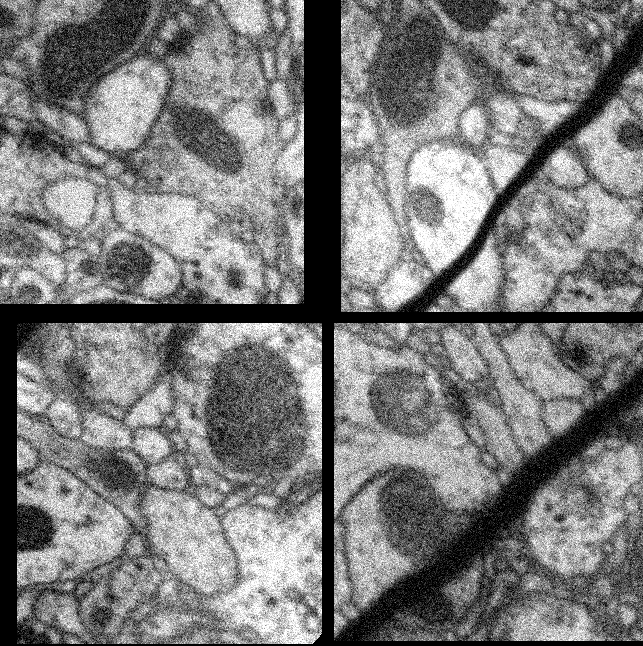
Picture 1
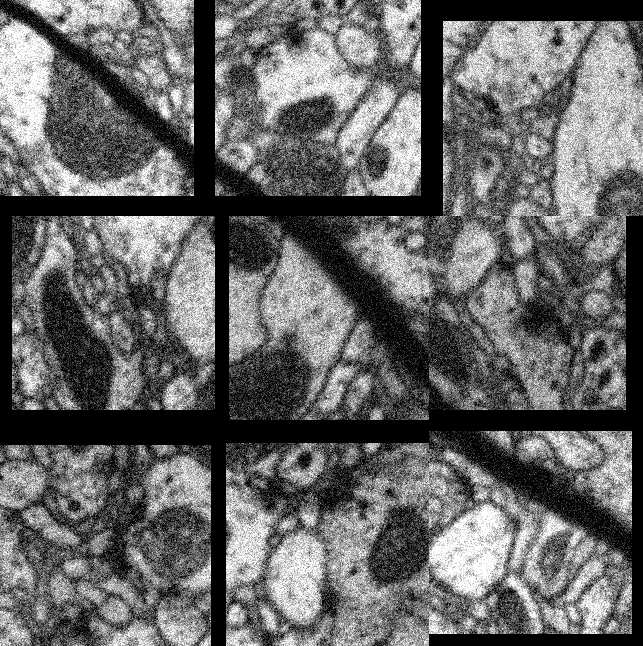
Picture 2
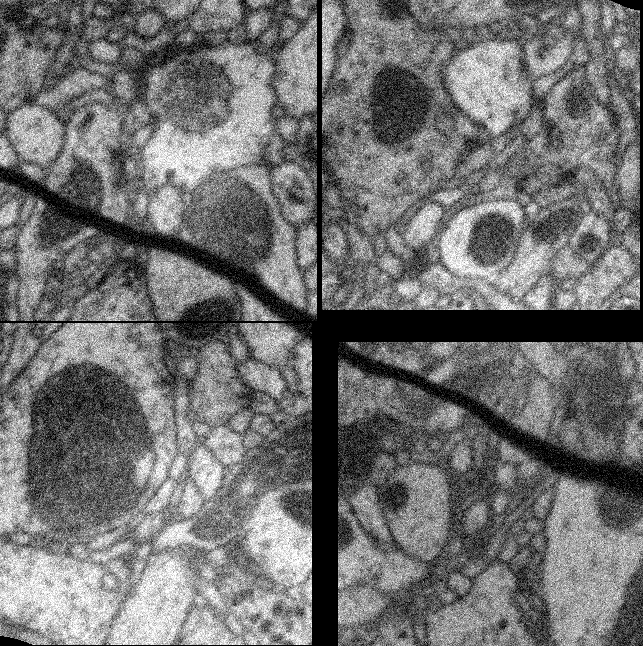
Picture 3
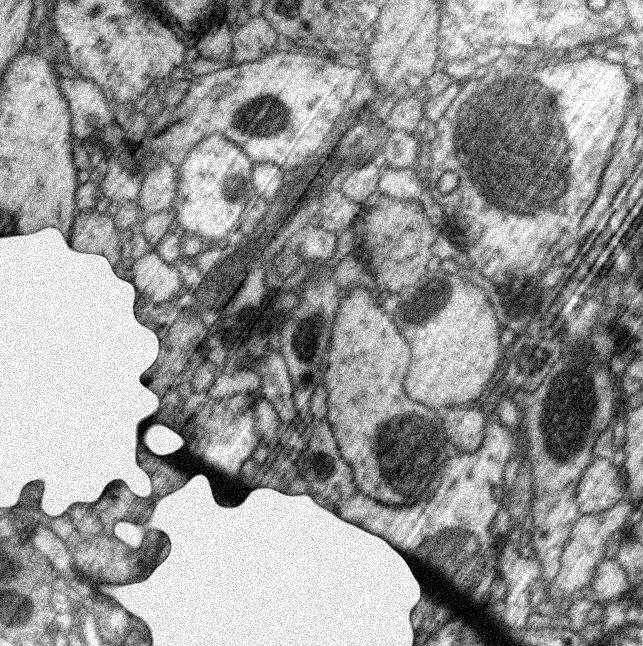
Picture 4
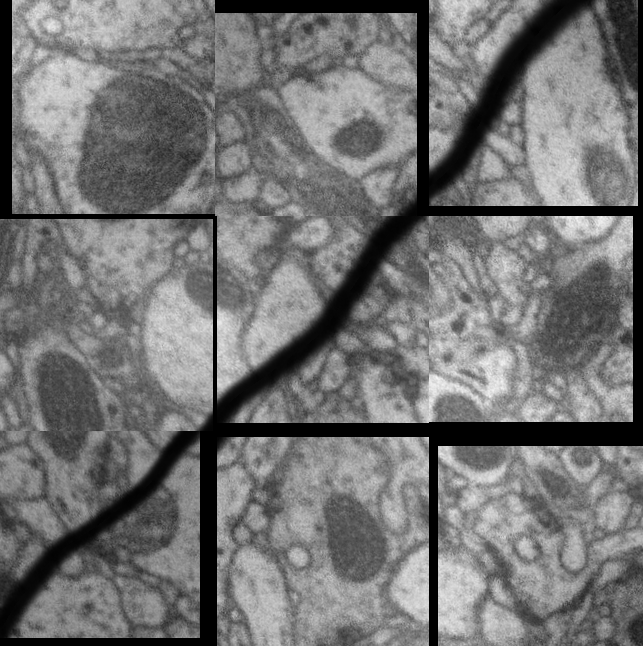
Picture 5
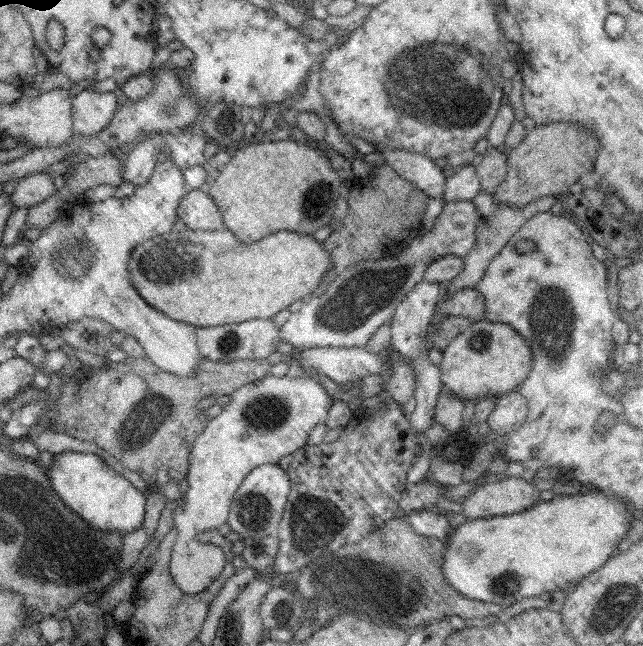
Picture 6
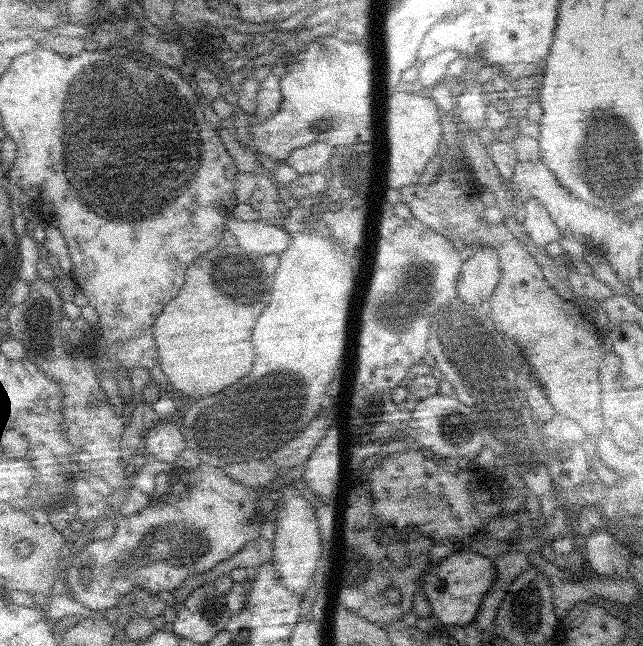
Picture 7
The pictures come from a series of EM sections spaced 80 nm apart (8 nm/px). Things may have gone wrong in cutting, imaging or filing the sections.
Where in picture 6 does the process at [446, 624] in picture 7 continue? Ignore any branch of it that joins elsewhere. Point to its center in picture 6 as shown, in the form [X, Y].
[89, 488]

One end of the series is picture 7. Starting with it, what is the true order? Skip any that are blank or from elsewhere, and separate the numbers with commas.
7, 2, 3, 5, 4, 1, 6

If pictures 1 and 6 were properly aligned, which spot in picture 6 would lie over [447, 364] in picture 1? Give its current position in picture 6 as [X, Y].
[37, 208]

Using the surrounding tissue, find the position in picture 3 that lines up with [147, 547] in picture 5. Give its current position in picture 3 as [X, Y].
[212, 66]

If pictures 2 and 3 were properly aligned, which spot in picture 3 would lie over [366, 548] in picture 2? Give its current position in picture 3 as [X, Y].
[368, 99]

